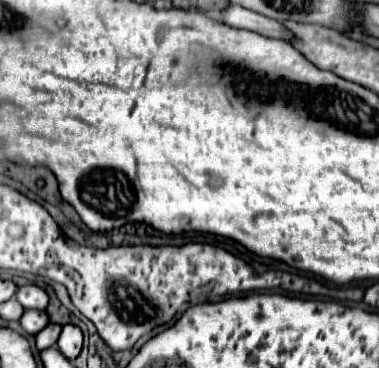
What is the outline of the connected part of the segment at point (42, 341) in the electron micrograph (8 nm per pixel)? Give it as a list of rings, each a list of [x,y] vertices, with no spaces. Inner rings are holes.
[[[49,323],[43,331],[39,331],[39,333],[35,335],[37,349],[43,351],[43,349],[47,349],[47,347],[53,347],[53,345],[57,343],[59,333],[61,333],[61,325],[57,325],[57,323]]]

